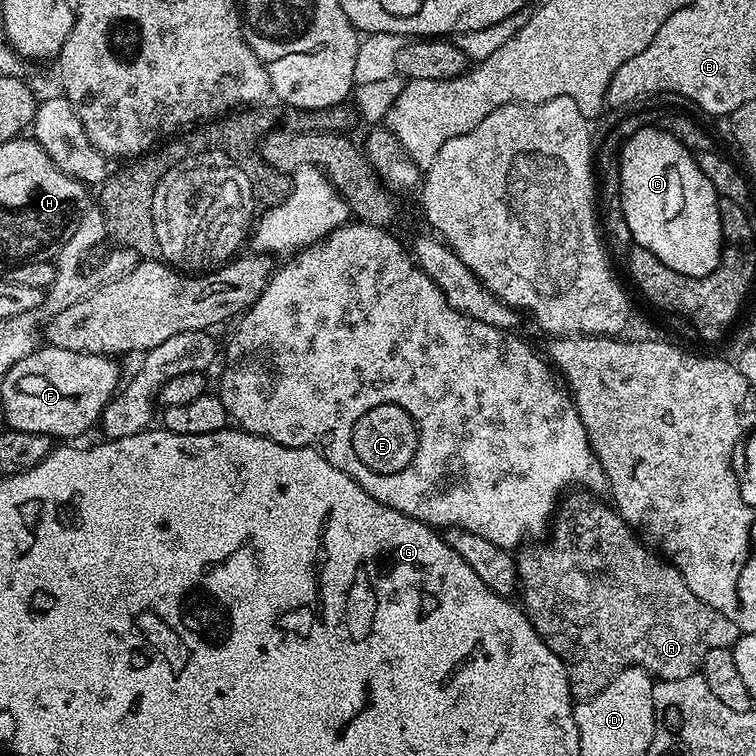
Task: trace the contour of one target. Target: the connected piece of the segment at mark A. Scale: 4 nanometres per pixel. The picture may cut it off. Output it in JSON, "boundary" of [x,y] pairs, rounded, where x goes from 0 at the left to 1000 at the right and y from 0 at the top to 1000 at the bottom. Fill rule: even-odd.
{"boundary":[[[747,655],[739,663],[739,676],[731,681],[728,697],[718,713],[702,722],[689,724],[681,737],[685,783],[687,787],[693,787],[693,795],[690,795],[693,810],[698,815],[698,821],[706,828],[706,833],[717,844],[717,849],[722,849],[722,854],[728,854],[728,860],[733,860],[733,865],[745,876],[758,927],[771,929],[786,923],[825,884],[853,884],[868,897],[919,894],[925,890],[929,870],[934,870],[934,860],[967,857],[970,852],[979,848],[981,840],[979,831],[971,828],[971,823],[966,823],[966,817],[960,817],[960,812],[950,812],[950,807],[944,807],[944,802],[934,802],[934,796],[929,796],[929,791],[923,791],[915,784],[913,775],[907,775],[899,755],[890,746],[885,746],[877,735],[853,724],[813,671],[806,669],[803,665],[800,665],[802,668],[787,667],[783,663],[787,660],[782,655],[767,655],[772,656]]]}

